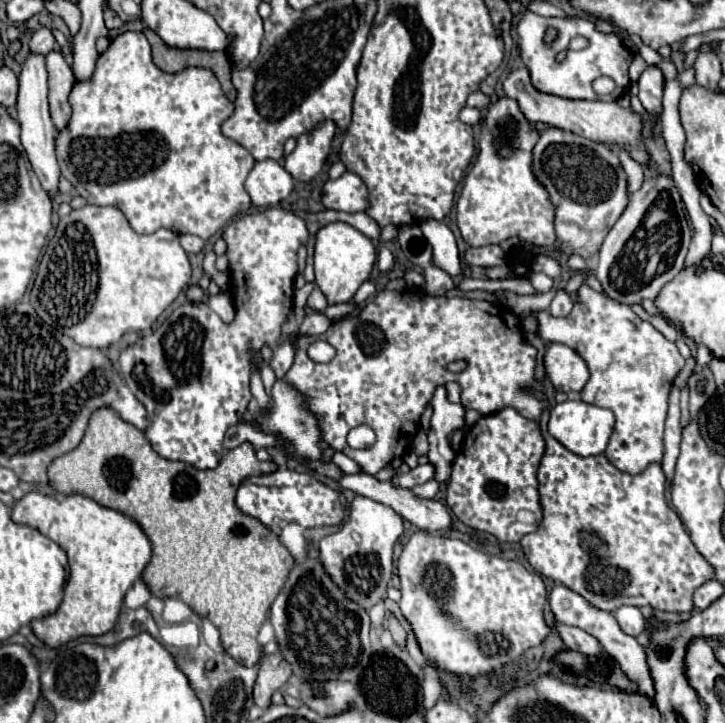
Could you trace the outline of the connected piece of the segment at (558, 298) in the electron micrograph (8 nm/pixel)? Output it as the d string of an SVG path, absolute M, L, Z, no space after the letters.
M558 289L556 291L556 295L554 295L554 299L552 299L552 305L550 305L550 313L554 315L554 317L562 317L562 315L568 315L570 311L572 311L572 299L570 299L570 295L564 291L564 289Z

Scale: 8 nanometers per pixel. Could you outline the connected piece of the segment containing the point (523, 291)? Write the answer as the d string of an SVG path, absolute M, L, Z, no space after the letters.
M506 279L506 281L500 281L502 289L508 289L508 291L514 291L518 295L534 295L534 287L528 283L528 279Z

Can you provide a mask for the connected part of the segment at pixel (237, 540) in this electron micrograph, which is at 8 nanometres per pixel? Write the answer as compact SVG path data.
M102 407L92 413L90 425L86 429L80 445L66 455L60 455L48 467L50 485L60 493L80 493L104 507L116 509L128 517L132 517L146 533L152 543L152 559L148 563L148 589L156 597L178 597L186 605L190 605L200 617L210 619L222 635L222 645L226 653L246 665L252 667L260 659L260 645L256 641L262 623L266 621L266 613L272 601L278 597L288 571L294 565L290 551L280 543L278 535L262 527L258 519L250 515L242 515L234 503L234 491L242 479L262 473L274 473L278 465L274 461L258 461L254 447L250 443L242 443L240 447L228 451L216 469L198 471L188 463L178 463L170 459L162 459L148 443L144 431L126 423L114 409Z

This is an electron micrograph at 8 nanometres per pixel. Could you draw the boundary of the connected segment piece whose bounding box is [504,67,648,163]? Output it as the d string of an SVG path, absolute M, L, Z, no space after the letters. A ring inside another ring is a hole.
M520 67L520 69L516 69L508 75L508 79L504 81L504 91L506 91L508 97L518 101L522 113L532 123L548 123L552 127L562 127L566 131L572 131L580 137L586 137L586 139L592 139L592 141L598 141L598 143L612 143L616 147L626 147L628 145L628 151L630 151L632 159L636 159L638 163L648 161L648 153L638 147L638 137L642 133L640 115L636 115L632 109L622 109L616 101L608 103L608 101L598 101L598 99L596 101L562 99L562 97L556 97L556 95L540 93L538 89L532 87L526 67Z

